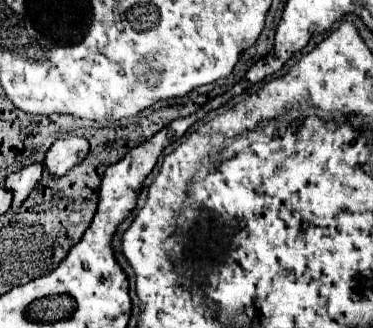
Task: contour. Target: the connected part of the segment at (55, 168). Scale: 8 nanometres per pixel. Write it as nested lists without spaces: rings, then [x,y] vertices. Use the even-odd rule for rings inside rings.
[[[84,137],[58,139],[48,149],[44,165],[52,175],[60,177],[66,171],[70,171],[74,165],[78,165],[88,155],[88,149],[90,149],[90,143]]]

